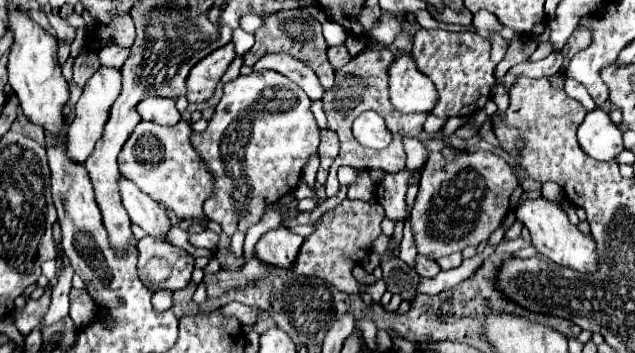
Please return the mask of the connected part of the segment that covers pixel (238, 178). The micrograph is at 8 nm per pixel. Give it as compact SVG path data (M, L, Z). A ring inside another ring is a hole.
M262 70L250 72L248 76L238 76L236 80L224 84L224 96L216 106L208 128L192 134L192 146L214 178L212 196L204 202L206 218L218 222L228 236L236 230L246 232L278 198L296 190L302 178L302 168L310 154L318 150L318 144L320 128L312 116L310 98L290 78L274 70Z

